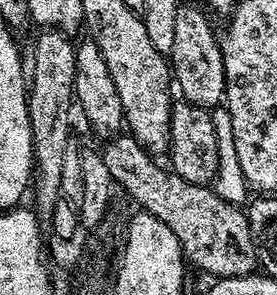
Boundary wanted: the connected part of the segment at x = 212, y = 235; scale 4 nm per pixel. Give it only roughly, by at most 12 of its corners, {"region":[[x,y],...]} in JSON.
{"region":[[129,134],[108,174],[210,278],[256,268],[250,217],[157,164]]}

